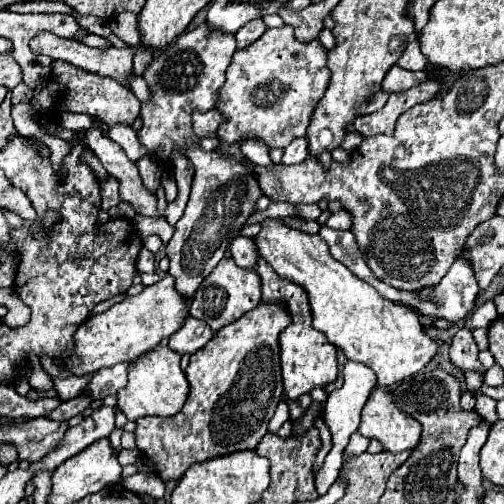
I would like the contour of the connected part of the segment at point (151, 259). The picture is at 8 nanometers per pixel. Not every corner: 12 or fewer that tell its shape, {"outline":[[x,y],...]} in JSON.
{"outline":[[142,248],[137,270],[140,273],[155,273],[156,261],[151,251]]}

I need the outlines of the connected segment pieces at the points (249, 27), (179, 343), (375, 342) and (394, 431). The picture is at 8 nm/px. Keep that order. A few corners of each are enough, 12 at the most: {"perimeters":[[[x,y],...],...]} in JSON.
{"perimeters":[[[262,19],[246,23],[238,33],[238,49],[252,45],[266,31]],[[188,317],[168,345],[180,355],[202,349],[214,331]],[[266,219],[254,237],[308,291],[314,329],[400,383],[438,345],[418,315],[330,255],[320,235]],[[376,383],[358,433],[390,453],[418,445],[420,423]]]}

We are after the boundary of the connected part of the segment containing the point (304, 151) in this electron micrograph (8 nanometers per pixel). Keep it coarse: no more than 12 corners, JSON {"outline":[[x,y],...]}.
{"outline":[[294,139],[284,149],[282,163],[294,165],[308,157],[308,139]]}

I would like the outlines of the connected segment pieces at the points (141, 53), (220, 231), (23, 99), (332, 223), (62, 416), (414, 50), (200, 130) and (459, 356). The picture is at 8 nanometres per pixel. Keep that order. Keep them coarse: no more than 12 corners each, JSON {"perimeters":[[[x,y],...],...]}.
{"perimeters":[[[136,47],[134,75],[142,77],[154,57],[152,49]],[[196,144],[186,211],[166,245],[186,301],[262,197],[246,165]],[[21,82],[12,91],[12,105],[29,103],[33,90]],[[344,211],[330,215],[330,229],[350,229],[350,215]],[[90,397],[62,401],[50,415],[52,421],[68,421],[90,407]],[[410,41],[408,49],[396,65],[408,71],[424,71],[428,61],[418,41]],[[216,109],[192,111],[198,137],[216,137],[222,115]],[[458,329],[450,345],[450,359],[462,371],[486,369],[478,361],[472,331]]]}

